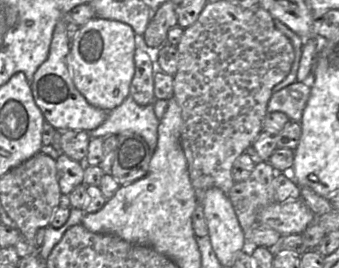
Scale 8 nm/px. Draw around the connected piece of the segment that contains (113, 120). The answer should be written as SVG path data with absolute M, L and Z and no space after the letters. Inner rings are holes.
M129 95L119 107L108 112L102 125L87 132L90 138L104 138L133 132L142 136L150 150L154 152L158 142L159 123L160 119L154 113L153 104L138 105Z

